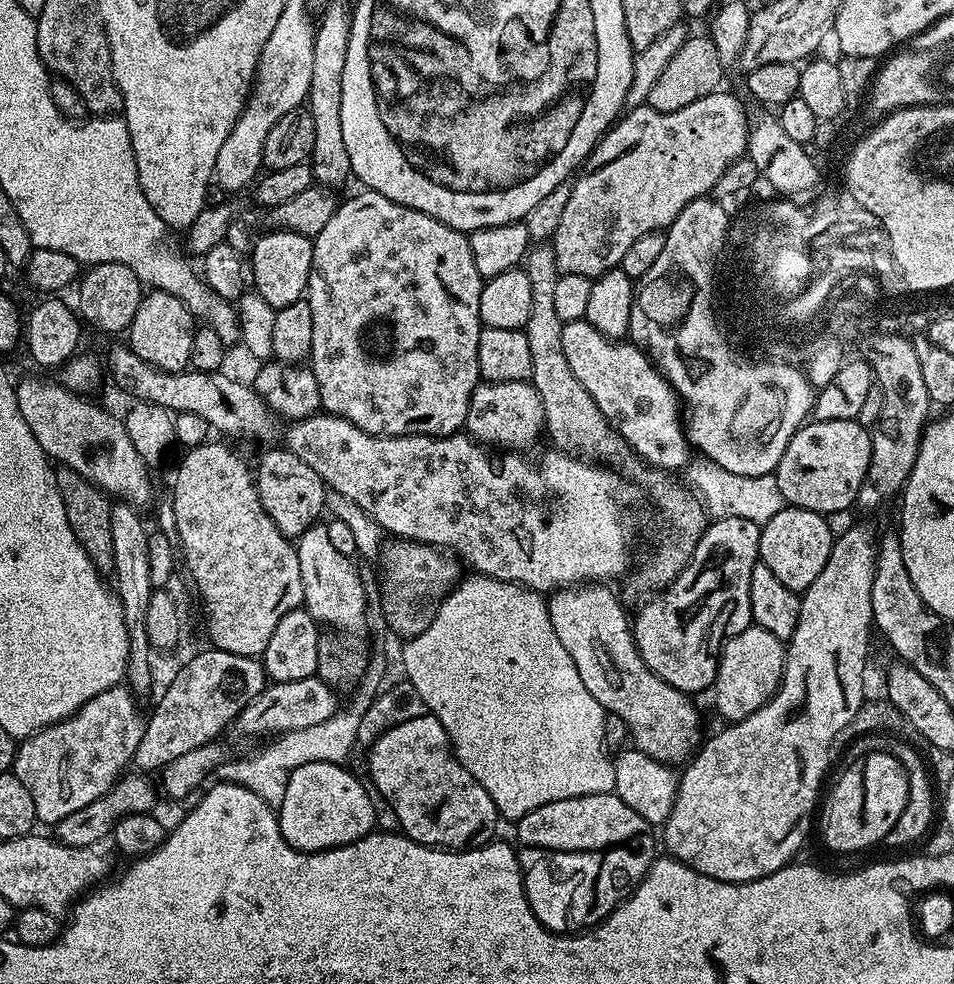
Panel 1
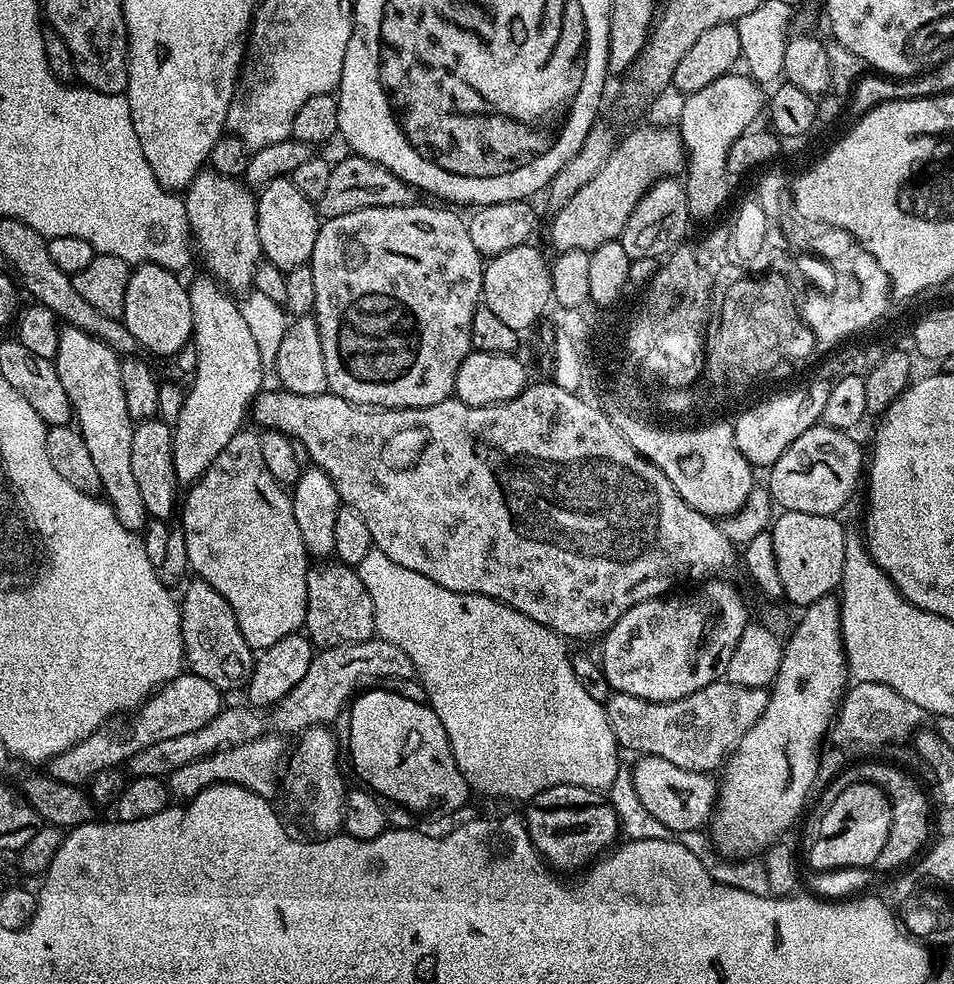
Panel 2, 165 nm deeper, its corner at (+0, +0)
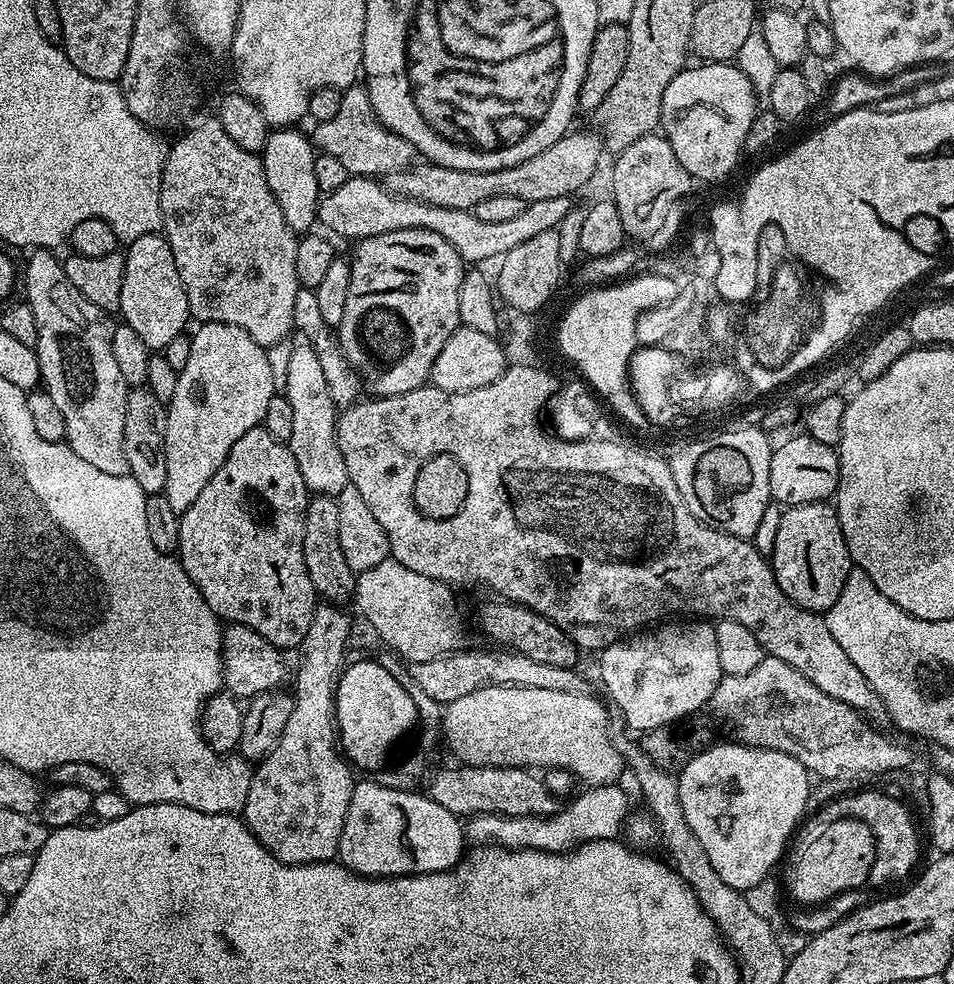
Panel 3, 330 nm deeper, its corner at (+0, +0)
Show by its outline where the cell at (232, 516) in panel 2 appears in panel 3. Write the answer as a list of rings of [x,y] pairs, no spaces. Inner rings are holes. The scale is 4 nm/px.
[[[261,426],[254,430],[246,430],[246,434],[242,434],[242,438],[238,438],[238,442],[234,442],[234,450],[230,450],[226,462],[222,462],[218,474],[214,474],[214,478],[210,478],[210,482],[206,482],[202,494],[198,494],[198,499],[194,501],[194,506],[190,506],[190,510],[179,513],[178,559],[188,577],[194,582],[194,586],[198,586],[202,598],[206,598],[206,606],[210,606],[212,613],[221,621],[250,626],[250,630],[262,634],[262,638],[266,638],[266,642],[270,642],[275,648],[281,650],[295,649],[302,642],[302,638],[306,638],[306,630],[310,630],[310,622],[318,607],[316,587],[310,582],[310,574],[306,570],[306,558],[302,554],[302,534],[304,533],[304,519],[309,499],[308,487],[306,482],[302,482],[298,462],[294,462],[294,454],[288,449],[287,443],[274,438],[274,434],[270,434]]]

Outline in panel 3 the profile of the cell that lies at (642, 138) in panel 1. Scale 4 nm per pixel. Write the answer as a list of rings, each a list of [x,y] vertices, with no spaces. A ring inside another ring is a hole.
[[[349,176],[343,186],[338,186],[338,190],[323,193],[318,220],[321,225],[324,223],[329,228],[329,233],[337,232],[340,236],[355,238],[390,234],[394,230],[430,230],[434,234],[442,234],[442,238],[446,238],[446,242],[450,242],[450,246],[454,246],[454,250],[458,250],[460,257],[469,265],[480,266],[485,263],[483,260],[499,261],[522,242],[529,241],[543,231],[555,229],[573,206],[573,201],[567,196],[546,198],[542,202],[525,204],[522,214],[507,222],[478,222],[472,211],[430,206],[426,202],[396,196],[383,187],[379,179]]]

